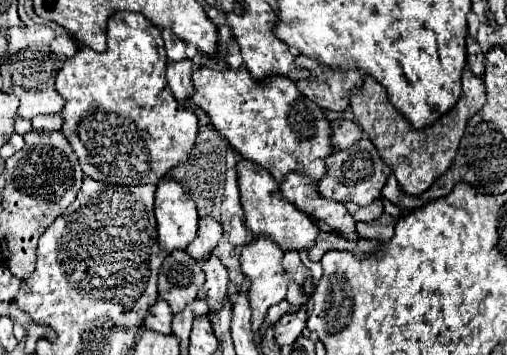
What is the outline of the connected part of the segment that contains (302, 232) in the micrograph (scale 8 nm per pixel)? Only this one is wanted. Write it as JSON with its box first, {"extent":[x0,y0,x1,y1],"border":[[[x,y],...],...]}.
{"extent":[237,160,319,250],"border":[[[241,160],[237,164],[237,182],[241,204],[245,210],[245,224],[257,238],[269,238],[277,242],[283,250],[311,250],[319,234],[319,228],[309,216],[305,216],[305,212],[301,212],[297,206],[289,204],[281,196],[277,180],[273,180],[273,176],[265,168],[249,160]]]}

